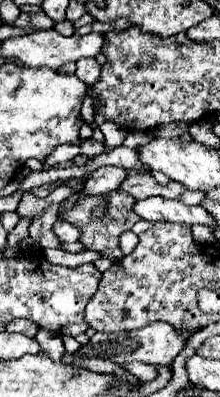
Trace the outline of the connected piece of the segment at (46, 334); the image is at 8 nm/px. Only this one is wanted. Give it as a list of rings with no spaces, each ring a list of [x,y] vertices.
[[[39,329],[39,333],[35,335],[35,339],[37,339],[37,343],[41,345],[41,349],[43,349],[43,353],[45,353],[47,357],[51,357],[55,363],[61,361],[63,351],[65,351],[65,349],[63,349],[61,335],[51,333],[51,331],[45,331],[45,329]]]

